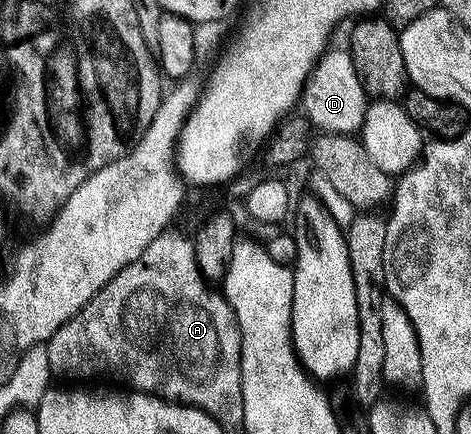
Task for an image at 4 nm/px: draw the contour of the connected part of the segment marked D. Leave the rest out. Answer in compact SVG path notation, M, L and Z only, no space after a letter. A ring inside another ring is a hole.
M326 49L320 60L313 65L309 79L305 81L299 99L300 109L309 123L326 134L356 135L364 124L367 95L348 49Z

